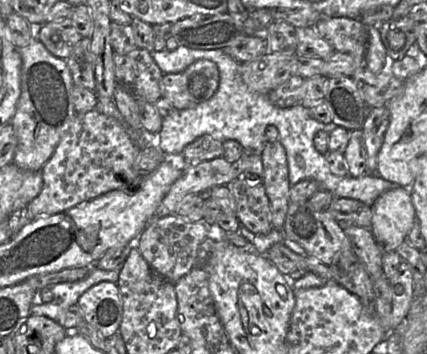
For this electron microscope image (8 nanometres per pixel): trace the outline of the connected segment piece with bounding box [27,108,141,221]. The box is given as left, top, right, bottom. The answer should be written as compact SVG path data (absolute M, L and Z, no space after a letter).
M96 108L76 113L71 126L41 169L43 186L27 205L28 220L63 212L109 191L134 186L141 178L134 169L139 150L114 118Z

